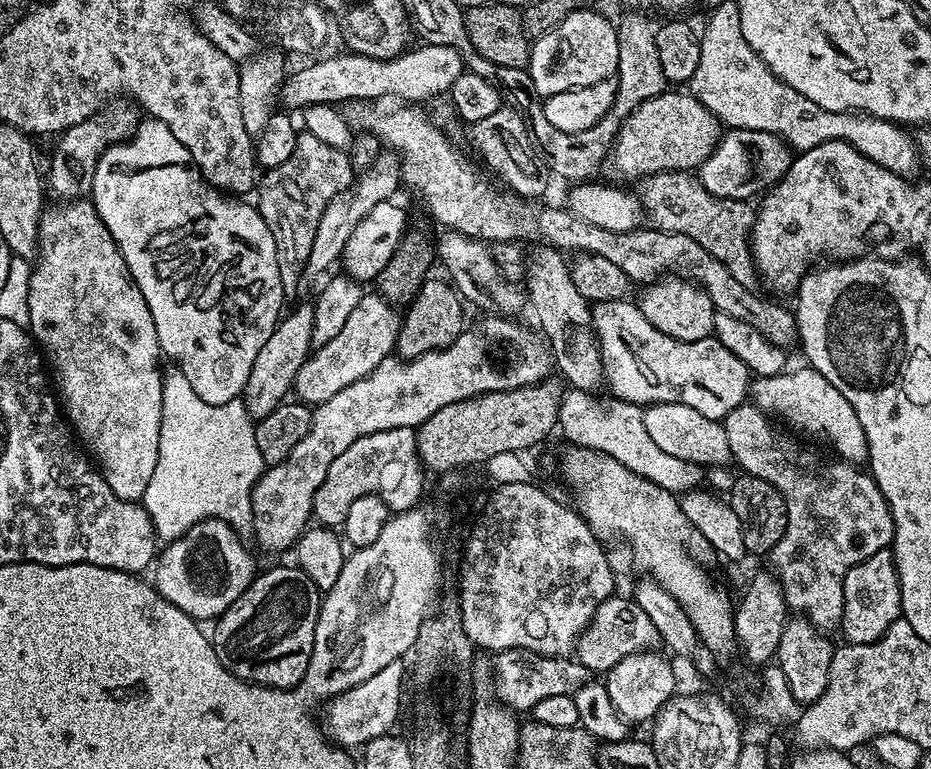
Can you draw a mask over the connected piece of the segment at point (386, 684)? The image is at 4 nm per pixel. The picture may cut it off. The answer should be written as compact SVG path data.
M403 659L390 662L390 666L382 666L378 674L366 678L358 686L333 696L327 701L328 728L326 732L339 747L345 750L359 749L369 744L374 738L389 735L400 716L400 699L404 696L404 664Z

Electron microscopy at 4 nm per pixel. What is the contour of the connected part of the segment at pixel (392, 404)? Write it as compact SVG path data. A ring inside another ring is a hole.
M488 314L483 318L485 320L478 321L473 328L471 325L460 332L458 338L454 338L454 342L444 348L408 359L397 358L395 355L386 357L378 362L378 366L374 366L374 370L370 370L370 374L366 374L366 378L350 382L350 386L346 386L346 390L338 390L334 398L326 398L326 402L315 405L312 425L306 438L302 438L302 442L298 442L298 446L290 450L283 462L265 467L252 491L254 529L256 528L256 540L262 547L280 552L283 548L291 549L295 545L313 519L314 494L318 486L322 486L322 478L326 478L330 462L334 462L334 458L338 458L338 454L342 454L346 446L358 442L358 438L395 428L415 430L422 422L426 422L426 418L430 418L430 414L442 410L442 406L450 406L450 402L462 402L466 398L474 398L487 392L518 390L522 386L549 379L548 367L550 370L554 361L547 343L536 332L537 337L530 329L515 324L515 319L505 318L503 315Z

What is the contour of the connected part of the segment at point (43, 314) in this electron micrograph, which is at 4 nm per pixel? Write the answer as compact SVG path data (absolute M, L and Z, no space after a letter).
M84 198L69 199L67 202L54 204L56 205L53 208L52 205L45 207L40 214L40 242L38 255L32 264L32 273L30 274L30 294L28 295L30 318L27 327L30 329L33 341L38 345L47 367L48 364L52 367L53 377L51 376L51 379L54 381L54 388L58 393L63 415L66 417L75 439L83 445L87 455L98 465L98 471L103 476L106 486L110 486L110 490L119 500L140 502L143 501L146 494L146 486L150 486L150 478L154 475L154 465L158 462L158 430L162 426L162 363L160 364L162 353L158 346L158 330L154 330L154 318L150 318L150 310L132 277L129 276L128 267L124 265L124 260L121 259L120 252L116 249L116 243L110 230L106 230L102 218L96 213L96 207Z

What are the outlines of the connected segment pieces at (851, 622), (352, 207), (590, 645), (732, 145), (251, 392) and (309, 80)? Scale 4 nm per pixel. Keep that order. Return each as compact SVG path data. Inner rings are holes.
M885 550L858 562L844 579L844 616L840 619L839 631L850 644L874 642L900 615L900 583L896 562L891 551Z
M387 154L377 155L375 162L370 167L363 169L353 179L352 187L348 191L338 194L326 206L326 210L322 214L322 218L318 222L318 230L314 234L314 246L310 246L310 258L306 258L304 263L304 276L325 275L332 263L339 261L344 255L344 247L350 238L350 234L354 234L354 226L358 226L358 222L362 222L362 218L366 218L366 214L370 214L370 210L374 210L374 206L378 206L378 202L386 202L395 197L396 191L401 191L402 177L400 175L400 161L395 155Z
M613 594L601 602L598 610L594 610L592 623L576 643L575 659L579 660L580 665L587 668L589 673L607 674L615 664L622 662L622 658L635 652L655 649L657 647L655 644L661 643L658 630L654 630L654 622L650 622L646 610L638 606L636 599L628 597L627 600L626 597L620 595Z
M728 128L712 153L700 163L698 177L706 191L718 199L751 201L756 191L767 189L784 176L793 159L793 149L779 136L762 130Z
M308 302L300 304L292 313L290 312L276 325L274 334L270 334L270 338L266 338L266 346L262 346L258 358L254 358L250 378L244 387L242 399L253 421L266 418L266 414L270 414L270 410L285 403L287 396L284 395L287 392L289 395L293 389L296 374L308 360L310 349L313 347L314 310L312 304Z
M421 43L421 48L405 50L391 60L379 60L373 56L360 56L345 51L345 56L330 56L301 72L294 71L285 79L278 92L288 110L303 110L312 104L338 106L350 100L383 101L383 96L397 96L400 102L420 102L431 96L449 91L453 82L466 70L466 62L459 51L450 45ZM413 51L413 52L412 52Z

